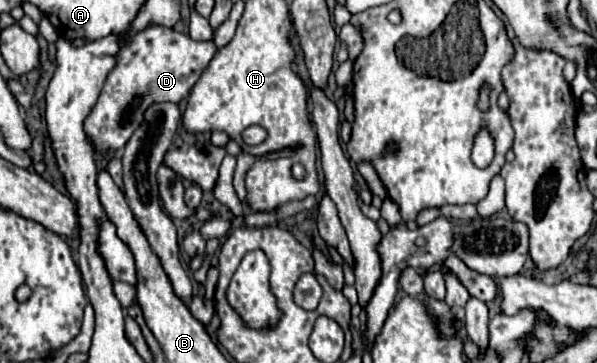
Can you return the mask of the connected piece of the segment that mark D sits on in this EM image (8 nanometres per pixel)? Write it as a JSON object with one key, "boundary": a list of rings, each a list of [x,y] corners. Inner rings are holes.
{"boundary":[[[148,26],[128,36],[116,54],[116,66],[108,72],[92,112],[84,120],[84,132],[92,138],[98,152],[102,152],[102,158],[110,150],[122,150],[128,144],[150,106],[162,102],[180,104],[200,80],[214,54],[214,42],[196,42],[164,26]]]}

